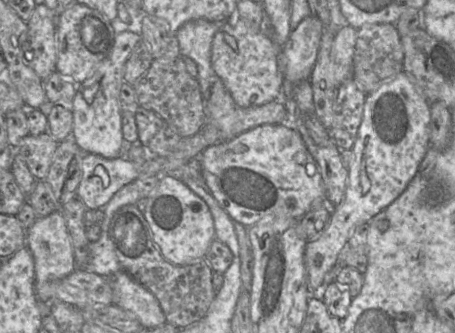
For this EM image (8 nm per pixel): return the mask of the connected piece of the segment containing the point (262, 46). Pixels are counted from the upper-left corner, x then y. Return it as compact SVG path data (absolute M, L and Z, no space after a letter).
M230 16L220 24L211 42L211 66L240 108L261 106L280 98L283 74L279 67L281 49L260 28L238 16Z

